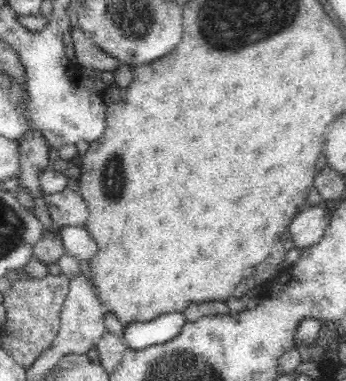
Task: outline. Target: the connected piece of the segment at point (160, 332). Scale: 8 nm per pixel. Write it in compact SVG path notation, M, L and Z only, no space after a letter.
M171 312L154 318L151 322L130 322L124 328L122 341L127 349L145 350L150 346L166 344L181 334L186 324L184 312Z

